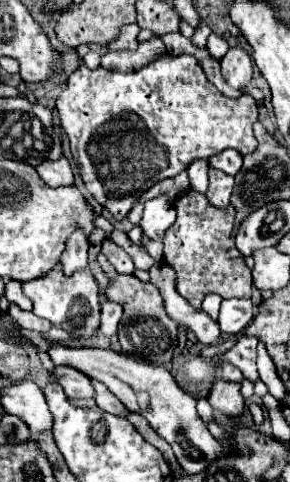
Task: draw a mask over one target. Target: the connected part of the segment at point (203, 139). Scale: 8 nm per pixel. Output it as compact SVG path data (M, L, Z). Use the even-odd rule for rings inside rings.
M166 53L156 63L150 63L134 73L114 73L104 67L88 69L82 63L68 77L66 89L58 95L56 109L62 129L70 139L72 155L86 189L102 207L108 207L118 221L128 215L146 189L166 177L176 177L192 161L222 153L228 147L240 151L242 155L256 149L256 137L252 133L252 125L258 121L256 101L250 95L242 95L238 99L224 97L208 81L194 55Z

